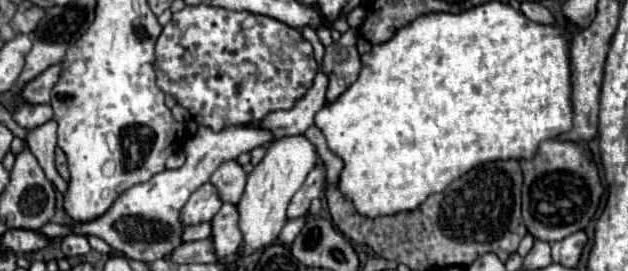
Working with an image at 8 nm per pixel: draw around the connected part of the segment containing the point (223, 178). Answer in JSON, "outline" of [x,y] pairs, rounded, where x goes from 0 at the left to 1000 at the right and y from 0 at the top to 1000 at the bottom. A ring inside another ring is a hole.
{"outline":[[[358,594],[336,653],[336,683],[358,749],[377,756],[390,697],[390,638],[377,594]]]}

